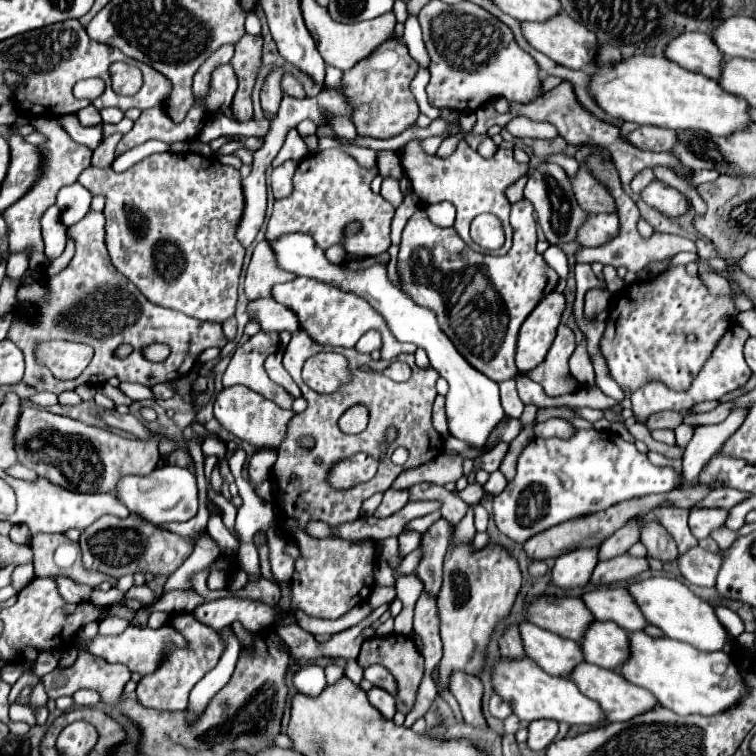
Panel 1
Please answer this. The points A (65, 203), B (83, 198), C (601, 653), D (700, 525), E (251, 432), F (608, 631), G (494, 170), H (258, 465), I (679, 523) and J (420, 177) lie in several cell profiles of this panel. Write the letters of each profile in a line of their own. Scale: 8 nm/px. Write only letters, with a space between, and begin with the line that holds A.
A B
C F
D
E
G J
H
I

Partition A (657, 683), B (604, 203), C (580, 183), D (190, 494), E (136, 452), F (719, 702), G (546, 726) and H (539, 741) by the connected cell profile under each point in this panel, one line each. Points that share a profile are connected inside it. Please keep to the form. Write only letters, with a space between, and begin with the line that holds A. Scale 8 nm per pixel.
A F
B C
D
E
G H

